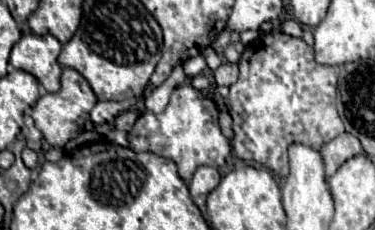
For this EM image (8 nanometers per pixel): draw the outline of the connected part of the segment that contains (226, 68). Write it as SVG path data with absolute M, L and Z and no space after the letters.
M223 63L217 71L215 71L215 83L217 85L233 85L239 79L239 67L235 63Z

